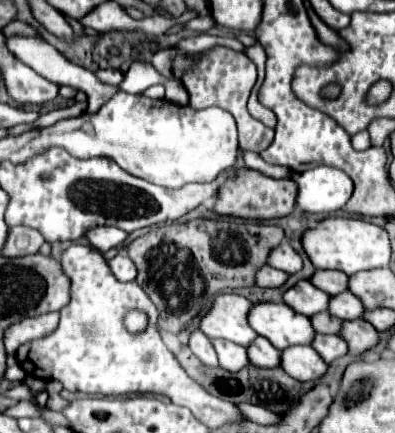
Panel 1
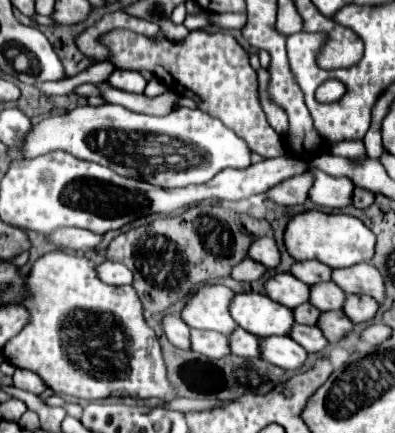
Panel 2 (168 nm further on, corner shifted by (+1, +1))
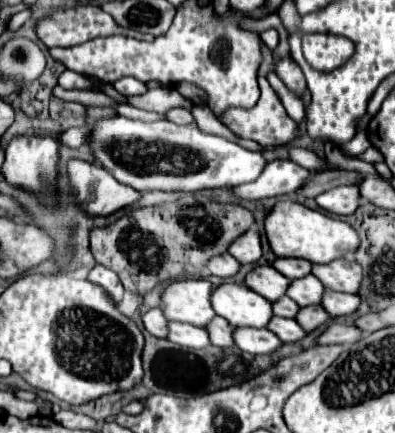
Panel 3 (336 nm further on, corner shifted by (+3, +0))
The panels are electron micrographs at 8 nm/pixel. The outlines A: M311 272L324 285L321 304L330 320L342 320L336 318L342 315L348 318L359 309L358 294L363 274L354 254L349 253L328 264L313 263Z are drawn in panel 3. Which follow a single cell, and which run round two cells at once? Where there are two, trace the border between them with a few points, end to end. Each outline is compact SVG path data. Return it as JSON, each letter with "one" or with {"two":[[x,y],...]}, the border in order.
{"A":{"two":[[325,289],[341,291],[357,294]]}}

